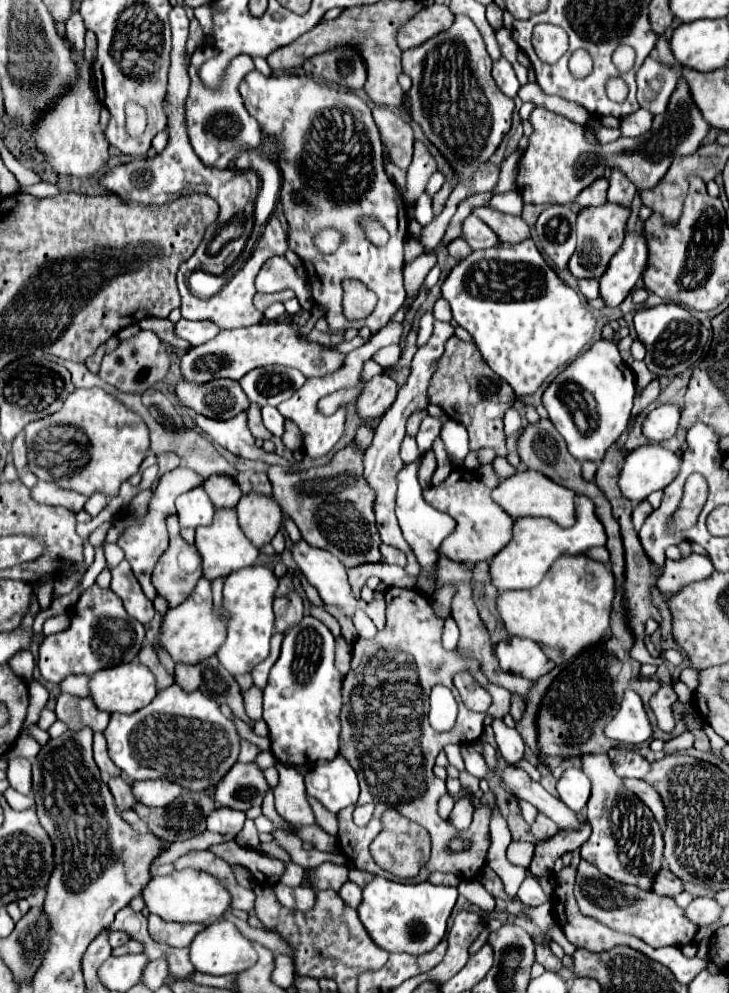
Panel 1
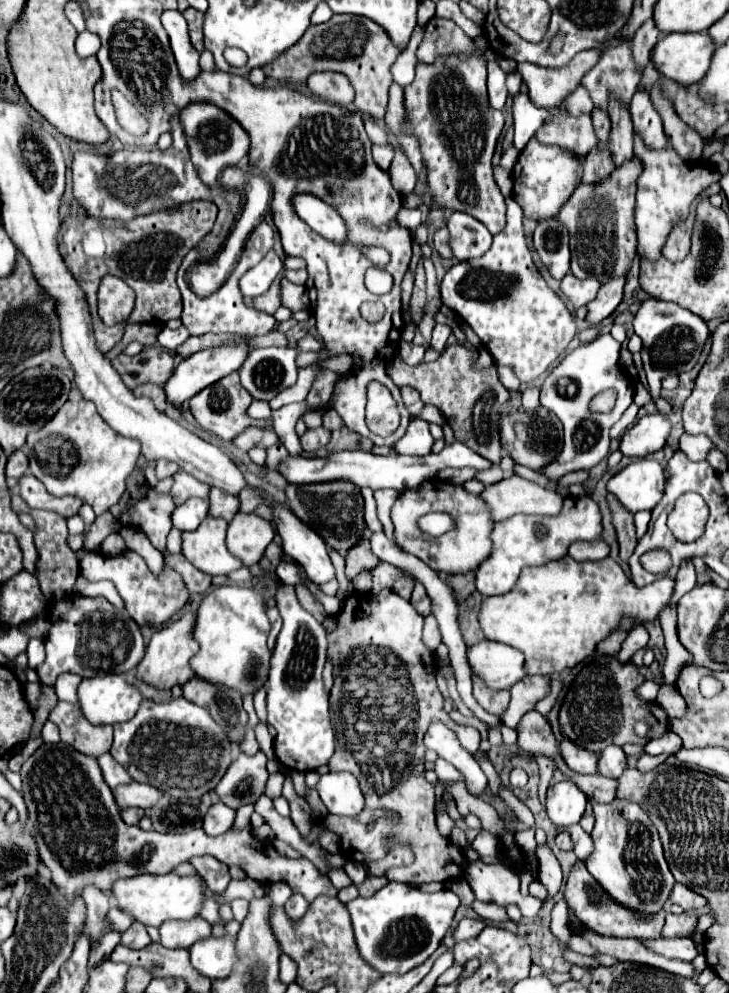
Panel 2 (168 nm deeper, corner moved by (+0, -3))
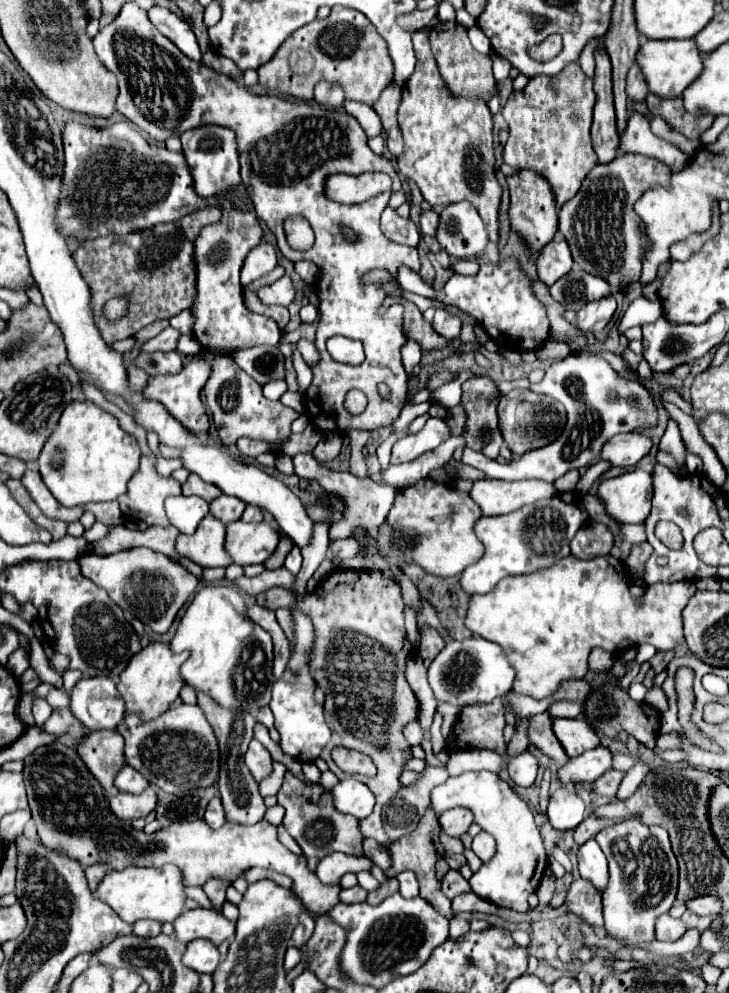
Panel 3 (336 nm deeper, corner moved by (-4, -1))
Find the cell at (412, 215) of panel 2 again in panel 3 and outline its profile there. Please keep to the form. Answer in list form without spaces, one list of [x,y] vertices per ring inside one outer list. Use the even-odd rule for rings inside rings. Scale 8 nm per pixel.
[[[387,207],[381,215],[381,231],[395,243],[403,243],[409,247],[417,247],[421,235],[417,225],[413,223],[413,219],[403,219],[397,209]]]

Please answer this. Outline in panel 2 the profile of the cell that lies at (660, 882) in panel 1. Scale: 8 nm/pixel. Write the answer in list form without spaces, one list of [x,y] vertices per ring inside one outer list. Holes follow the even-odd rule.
[[[675,883],[669,901],[681,905],[685,911],[691,911],[691,909],[703,909],[703,907],[707,905],[707,899],[703,899],[703,897],[697,895],[697,893],[693,893],[691,889],[687,889],[687,887],[681,885],[681,883]]]

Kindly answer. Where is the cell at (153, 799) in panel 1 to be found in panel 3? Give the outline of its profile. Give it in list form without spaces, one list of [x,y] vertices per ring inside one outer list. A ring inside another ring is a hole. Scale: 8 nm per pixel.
[[[147,787],[139,795],[119,791],[109,799],[111,811],[121,819],[137,819],[149,815],[157,807],[157,793],[153,787]]]

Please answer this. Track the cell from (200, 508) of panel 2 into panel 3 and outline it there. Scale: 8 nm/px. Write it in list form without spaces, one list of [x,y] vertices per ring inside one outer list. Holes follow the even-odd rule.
[[[177,495],[165,501],[165,511],[171,525],[175,525],[181,533],[191,535],[195,533],[199,521],[209,513],[209,503],[197,495]]]

